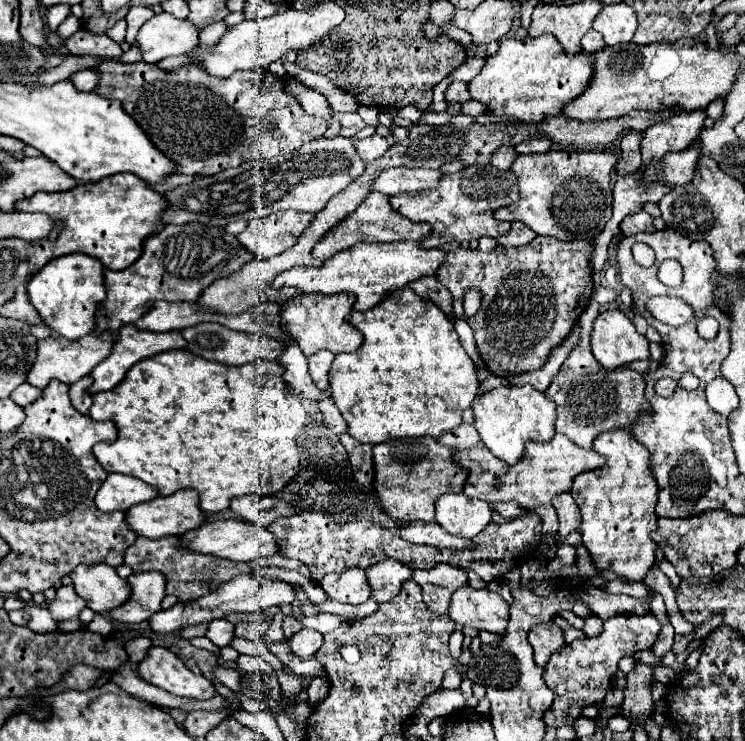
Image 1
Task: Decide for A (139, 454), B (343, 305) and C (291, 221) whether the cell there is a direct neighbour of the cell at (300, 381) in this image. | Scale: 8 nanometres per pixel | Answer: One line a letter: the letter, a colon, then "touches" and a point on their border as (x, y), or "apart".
A: touches (285, 380)
B: touches (301, 349)
C: apart

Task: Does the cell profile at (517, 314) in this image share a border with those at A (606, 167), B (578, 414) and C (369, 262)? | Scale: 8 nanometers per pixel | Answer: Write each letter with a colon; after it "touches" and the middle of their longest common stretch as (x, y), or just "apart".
A: touches (564, 239)
B: touches (583, 311)
C: touches (442, 264)

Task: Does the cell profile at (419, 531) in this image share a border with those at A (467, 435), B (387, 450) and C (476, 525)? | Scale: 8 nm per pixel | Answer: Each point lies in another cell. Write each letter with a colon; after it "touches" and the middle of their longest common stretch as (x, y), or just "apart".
A: apart
B: touches (418, 520)
C: touches (440, 525)

